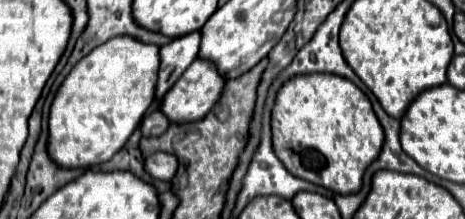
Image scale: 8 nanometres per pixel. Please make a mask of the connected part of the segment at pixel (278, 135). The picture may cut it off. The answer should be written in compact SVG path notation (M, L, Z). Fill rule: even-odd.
M297 75L277 93L273 107L273 149L285 169L339 195L359 193L365 169L383 149L383 129L367 95L339 75Z

